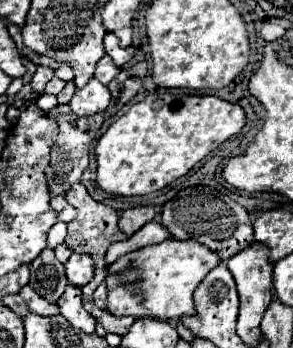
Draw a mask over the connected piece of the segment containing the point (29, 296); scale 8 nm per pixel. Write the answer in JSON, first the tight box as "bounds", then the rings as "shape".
{"bounds":[19,286,59,316],"shape":[[[23,286],[23,288],[19,290],[19,294],[21,294],[21,298],[27,302],[27,306],[29,306],[31,312],[35,312],[35,314],[39,314],[39,316],[53,316],[53,314],[59,314],[59,312],[57,312],[57,304],[47,302],[47,300],[41,298],[39,294],[35,294],[29,286]]]}

